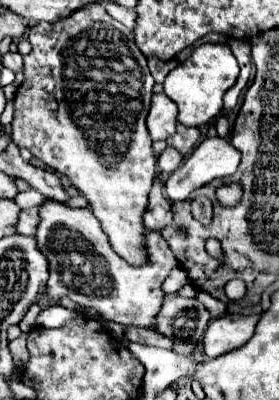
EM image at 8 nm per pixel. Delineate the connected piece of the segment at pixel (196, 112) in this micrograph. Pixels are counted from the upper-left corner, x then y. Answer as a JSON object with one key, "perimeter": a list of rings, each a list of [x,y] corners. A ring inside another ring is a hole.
{"perimeter":[[[202,44],[192,56],[174,68],[164,80],[164,94],[178,106],[178,122],[182,126],[202,126],[212,122],[222,110],[224,92],[238,78],[238,62],[226,44]]]}

